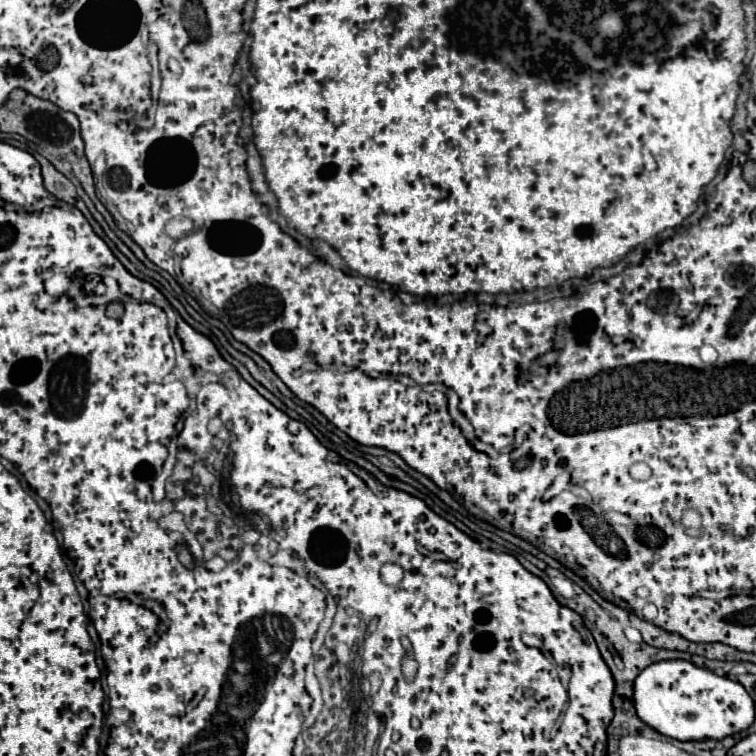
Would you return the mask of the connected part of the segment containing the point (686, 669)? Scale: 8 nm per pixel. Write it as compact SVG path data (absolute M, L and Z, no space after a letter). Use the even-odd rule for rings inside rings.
M664 660L644 668L636 676L632 702L642 722L676 740L720 740L754 722L754 702L740 682L716 676L686 660Z

